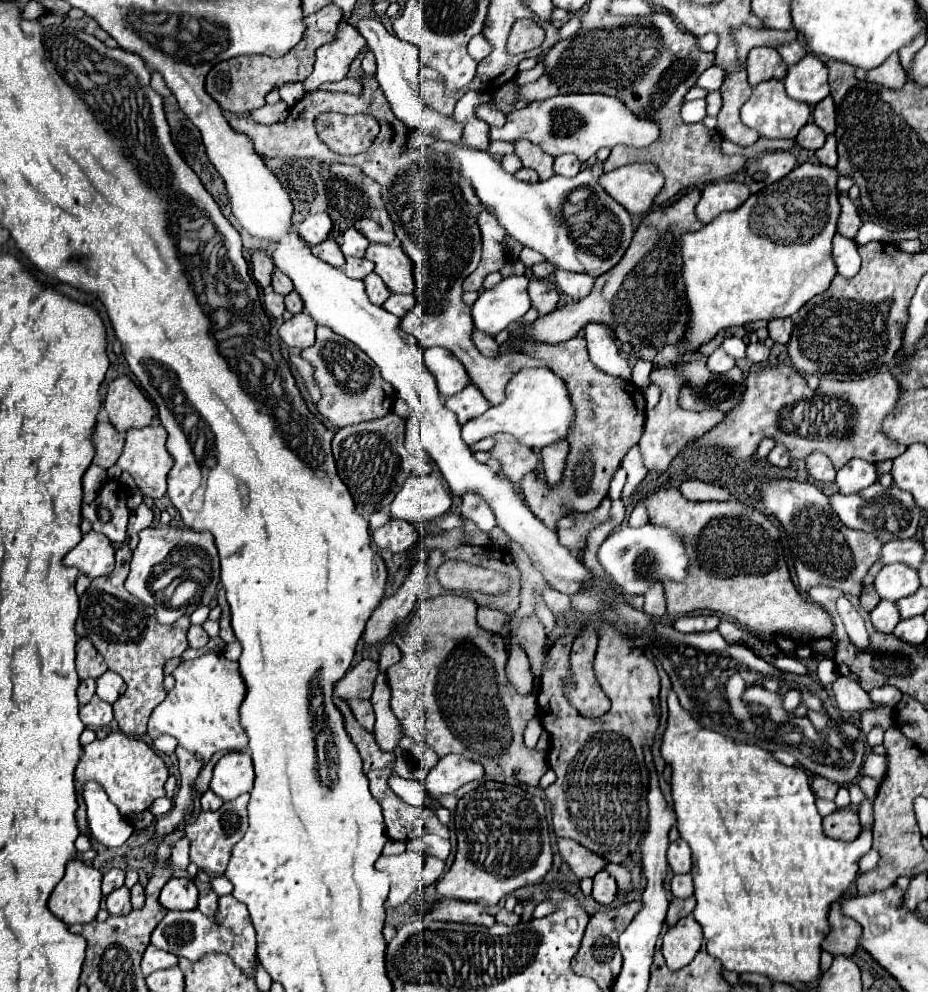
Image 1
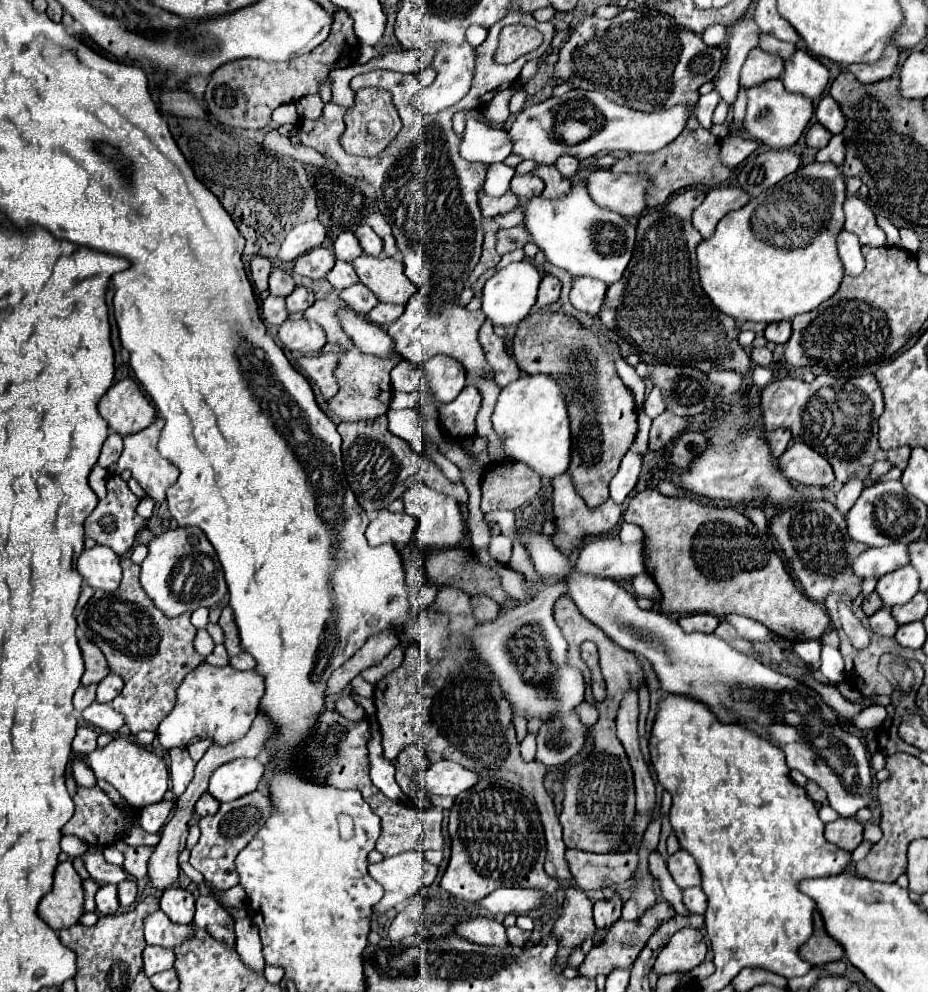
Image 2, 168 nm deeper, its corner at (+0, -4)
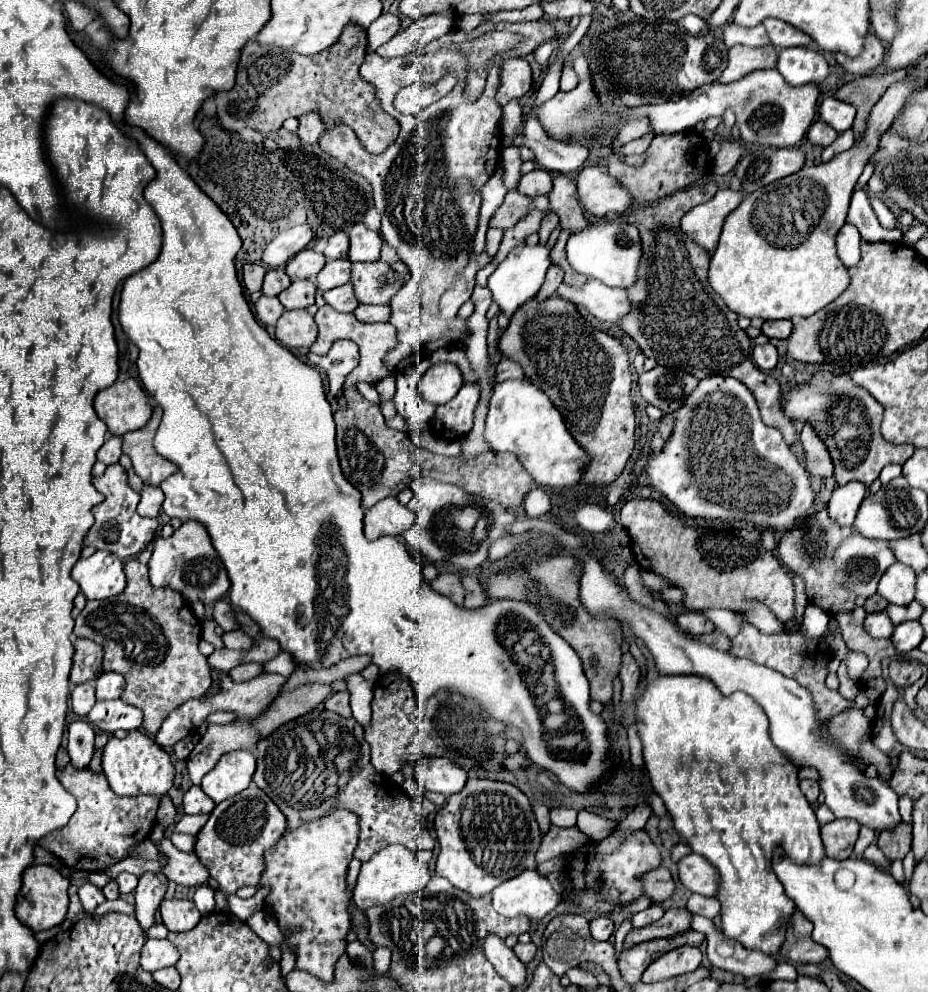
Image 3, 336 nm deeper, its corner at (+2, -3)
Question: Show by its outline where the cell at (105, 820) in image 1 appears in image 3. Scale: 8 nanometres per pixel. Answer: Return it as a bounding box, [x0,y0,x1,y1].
[67,720,95,770]

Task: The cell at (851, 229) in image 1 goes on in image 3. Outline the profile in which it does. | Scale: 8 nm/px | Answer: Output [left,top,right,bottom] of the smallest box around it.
[847,190,902,242]

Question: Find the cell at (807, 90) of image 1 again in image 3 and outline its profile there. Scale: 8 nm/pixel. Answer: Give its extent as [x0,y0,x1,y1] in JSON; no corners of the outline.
[777,46,827,86]

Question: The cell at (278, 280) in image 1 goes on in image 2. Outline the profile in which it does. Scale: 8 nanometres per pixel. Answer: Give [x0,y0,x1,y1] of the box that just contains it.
[269,269,295,297]

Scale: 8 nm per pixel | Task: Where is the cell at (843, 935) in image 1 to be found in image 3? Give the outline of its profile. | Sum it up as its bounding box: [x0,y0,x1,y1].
[781,910,829,964]

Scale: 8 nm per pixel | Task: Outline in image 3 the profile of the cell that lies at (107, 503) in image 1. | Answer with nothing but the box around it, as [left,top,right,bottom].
[87,464,157,560]

